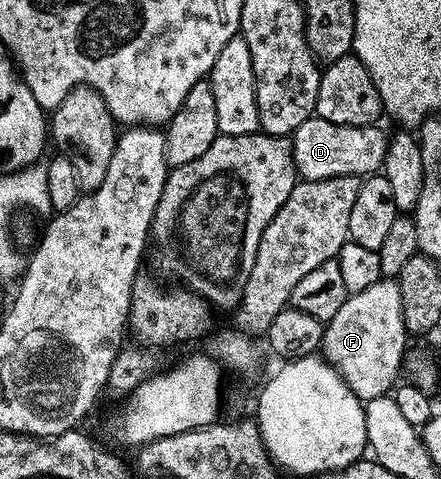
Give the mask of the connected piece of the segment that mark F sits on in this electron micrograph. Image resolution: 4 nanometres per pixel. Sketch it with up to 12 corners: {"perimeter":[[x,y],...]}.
{"perimeter":[[396,279],[347,295],[321,354],[360,402],[390,395],[409,335]]}

